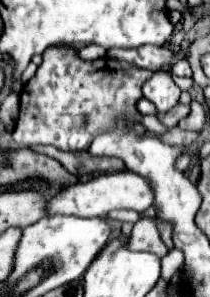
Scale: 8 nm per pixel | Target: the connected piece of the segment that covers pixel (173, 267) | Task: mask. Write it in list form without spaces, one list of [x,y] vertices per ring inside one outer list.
[[[171,250],[163,260],[161,260],[161,280],[171,280],[173,274],[181,268],[181,252]]]

